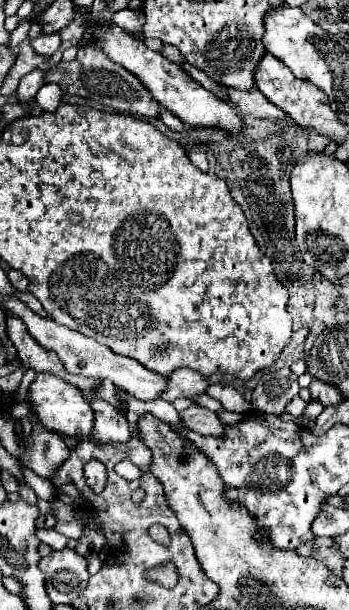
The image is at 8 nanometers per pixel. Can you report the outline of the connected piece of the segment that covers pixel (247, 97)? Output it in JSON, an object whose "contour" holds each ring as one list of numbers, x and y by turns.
{"contour":[[229,88,229,98,237,104,239,110,243,110,243,114,253,114,257,118,271,122,281,122,287,116,281,108,273,106,273,102,269,102,257,88,251,92,239,92]]}

